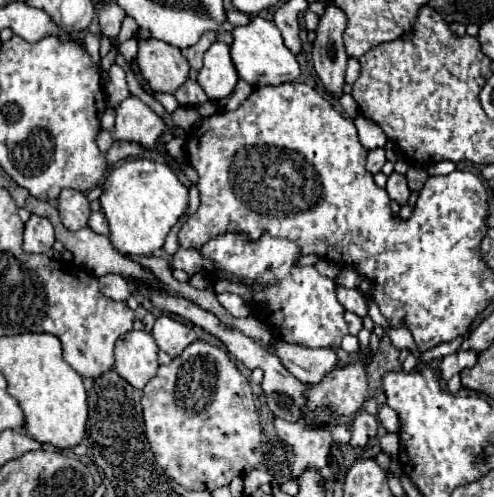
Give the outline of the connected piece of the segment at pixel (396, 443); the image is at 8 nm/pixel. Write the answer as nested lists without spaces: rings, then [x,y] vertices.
[[[386,433],[380,438],[380,448],[388,455],[393,455],[395,451],[400,451],[400,439],[396,433]]]

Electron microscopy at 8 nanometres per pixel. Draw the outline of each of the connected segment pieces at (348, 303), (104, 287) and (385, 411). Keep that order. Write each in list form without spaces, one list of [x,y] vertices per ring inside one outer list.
[[[338,286],[336,294],[338,294],[340,304],[346,310],[350,310],[350,312],[354,312],[358,316],[366,316],[368,314],[368,306],[366,306],[366,302],[364,302],[364,298],[362,298],[362,294],[358,290],[350,290],[350,288]]]
[[[104,274],[98,278],[100,292],[112,300],[126,300],[130,296],[130,288],[126,280],[118,274]]]
[[[382,406],[380,412],[378,412],[378,418],[380,418],[382,426],[384,426],[388,432],[400,432],[400,420],[398,420],[398,414],[396,414],[390,406]]]

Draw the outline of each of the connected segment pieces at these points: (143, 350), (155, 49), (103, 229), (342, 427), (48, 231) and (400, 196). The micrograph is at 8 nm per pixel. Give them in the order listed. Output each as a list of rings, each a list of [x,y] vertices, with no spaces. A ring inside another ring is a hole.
[[[132,330],[116,344],[118,374],[134,388],[144,388],[158,372],[158,346],[144,330]]]
[[[140,40],[138,66],[154,92],[174,94],[190,74],[190,66],[178,48],[160,40]]]
[[[100,210],[100,212],[94,212],[94,214],[90,216],[88,226],[90,226],[94,232],[98,232],[98,234],[104,234],[104,236],[110,234],[110,226],[108,226],[108,220],[106,220],[106,216],[104,216],[102,210]]]
[[[334,424],[330,428],[332,432],[332,442],[338,446],[346,446],[350,442],[350,426],[348,424]]]
[[[32,214],[24,228],[22,248],[26,252],[40,254],[40,252],[48,252],[52,248],[52,244],[54,244],[54,228],[52,228],[50,220]]]
[[[392,172],[388,176],[388,184],[386,184],[386,192],[390,196],[390,200],[398,202],[400,206],[404,206],[408,202],[408,196],[410,196],[410,188],[406,184],[406,178],[402,174],[396,174]]]

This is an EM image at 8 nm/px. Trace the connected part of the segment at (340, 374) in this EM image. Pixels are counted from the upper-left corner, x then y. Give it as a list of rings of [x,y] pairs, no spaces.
[[[340,366],[322,384],[310,386],[306,412],[316,406],[332,406],[336,416],[356,414],[366,400],[366,366]]]

